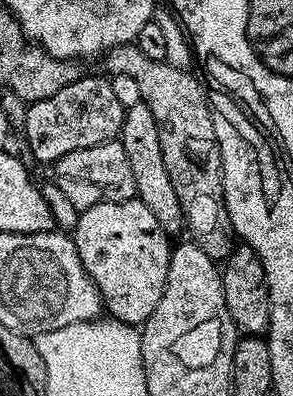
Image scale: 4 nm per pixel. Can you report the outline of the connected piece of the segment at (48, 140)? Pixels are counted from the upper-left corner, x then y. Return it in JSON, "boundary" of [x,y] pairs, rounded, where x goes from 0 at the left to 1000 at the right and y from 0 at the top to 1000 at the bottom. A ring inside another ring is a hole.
{"boundary":[[[273,192],[225,222],[184,232],[184,242],[106,260],[85,283],[75,331],[99,384],[137,409],[188,414],[212,394],[266,384],[266,374],[321,374],[386,356],[423,311],[423,283],[365,194]]]}

